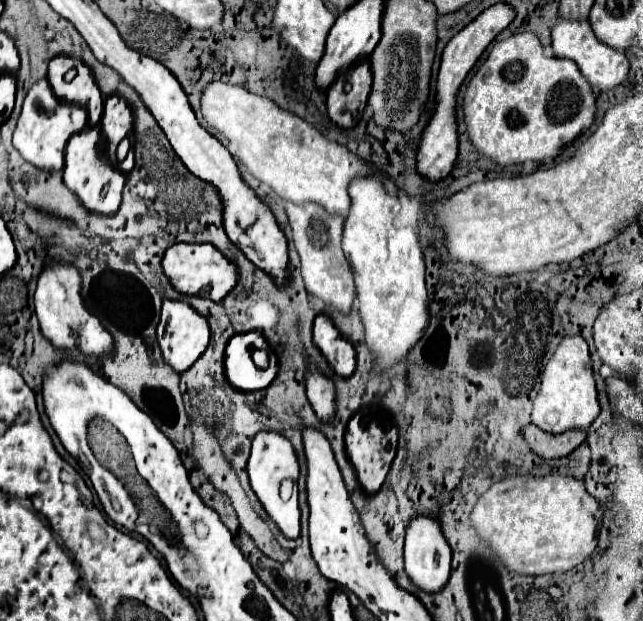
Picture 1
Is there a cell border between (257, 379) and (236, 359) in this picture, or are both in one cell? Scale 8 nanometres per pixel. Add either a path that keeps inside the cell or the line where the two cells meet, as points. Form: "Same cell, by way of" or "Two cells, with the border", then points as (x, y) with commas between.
Same cell, by way of (245, 371)

